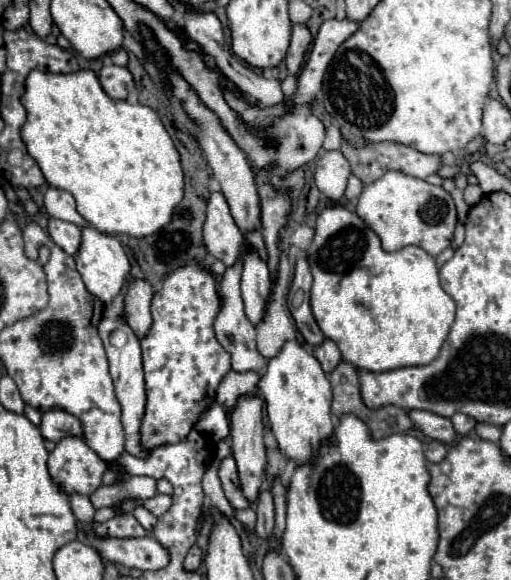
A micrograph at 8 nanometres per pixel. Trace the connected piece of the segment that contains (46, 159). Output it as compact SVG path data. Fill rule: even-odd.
M33 70L25 78L21 104L27 110L27 122L21 128L27 152L39 164L49 186L67 190L75 196L79 214L93 228L103 234L129 234L143 238L171 222L173 208L183 198L183 170L179 164L179 152L155 110L141 104L129 104L127 100L111 100L93 70L77 70L71 74Z

